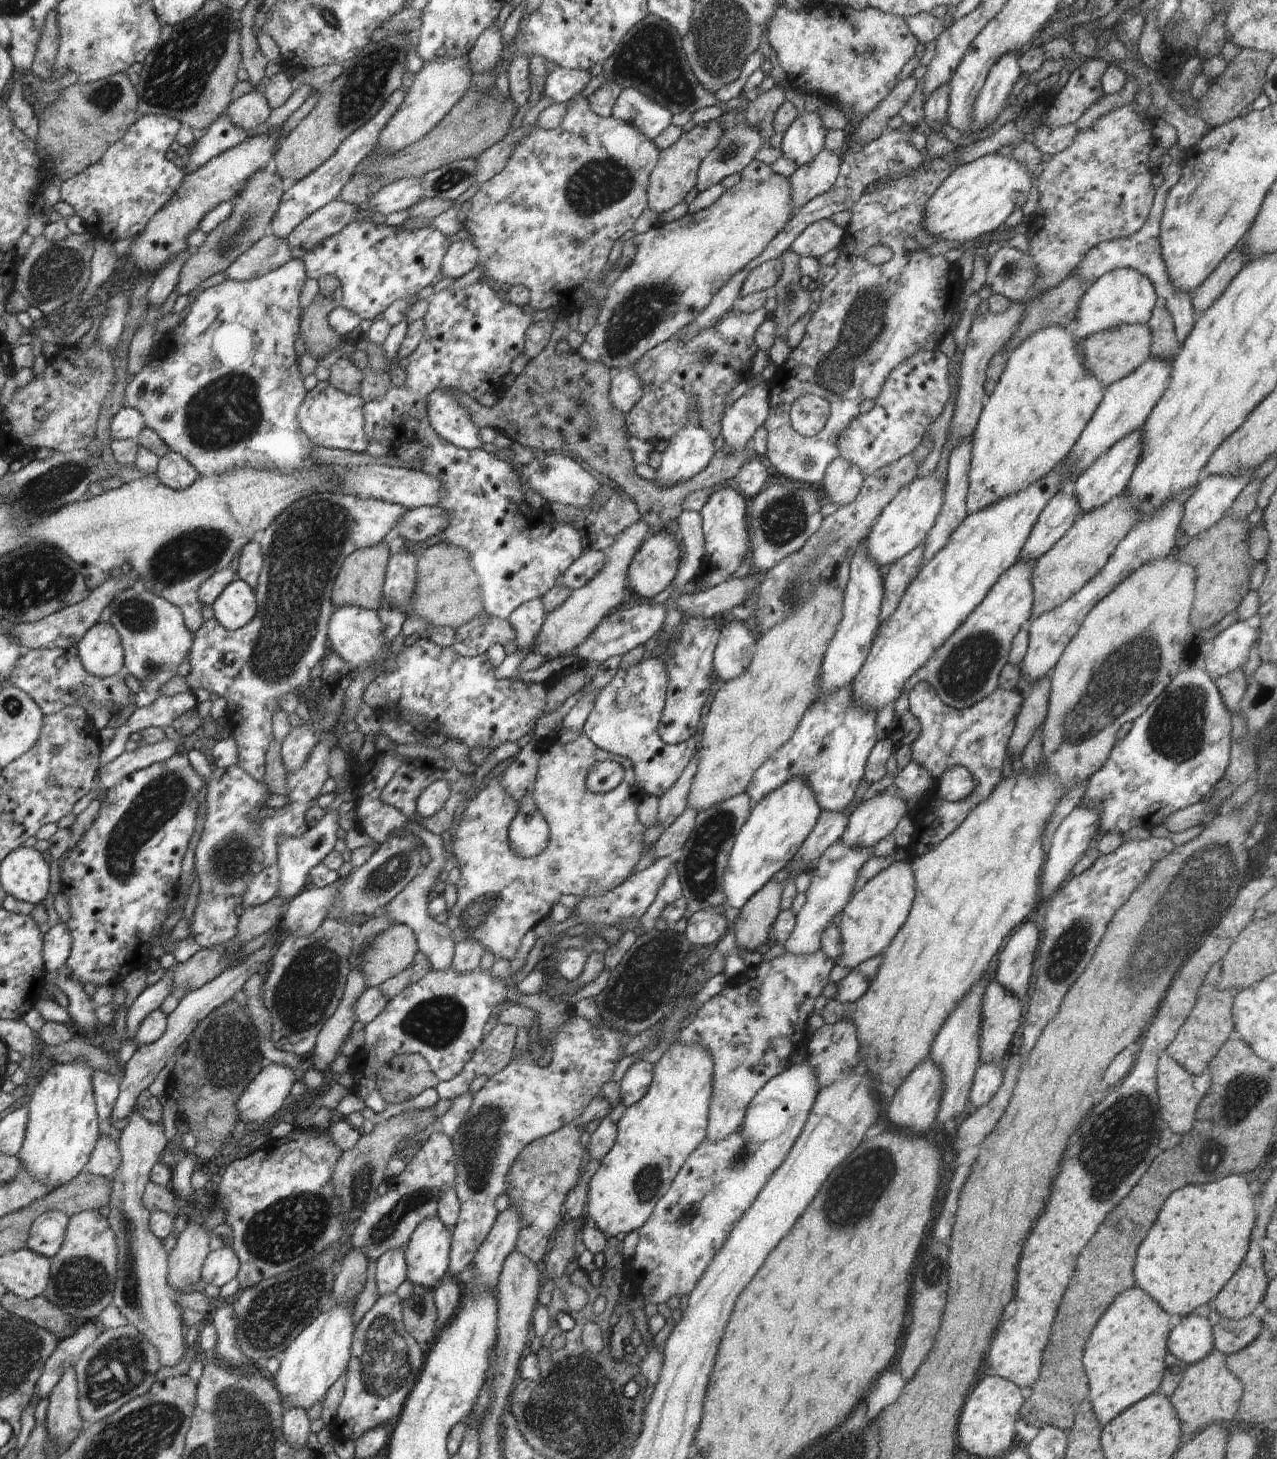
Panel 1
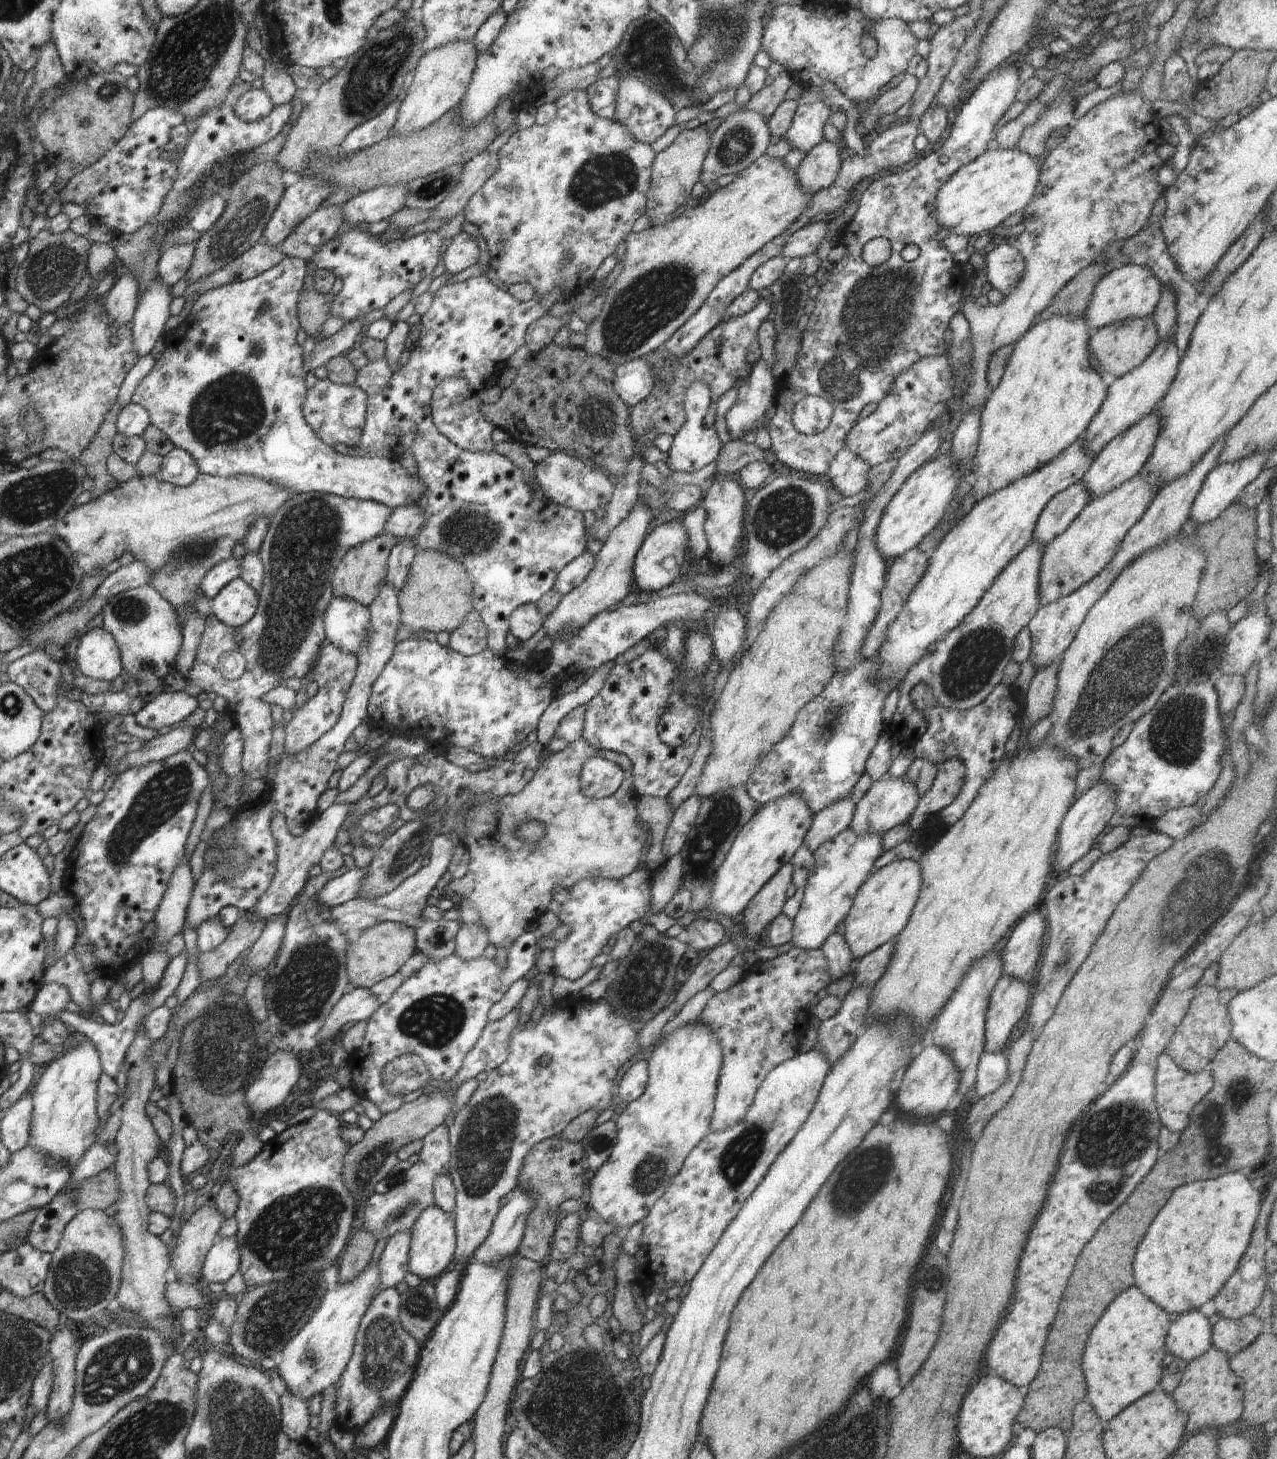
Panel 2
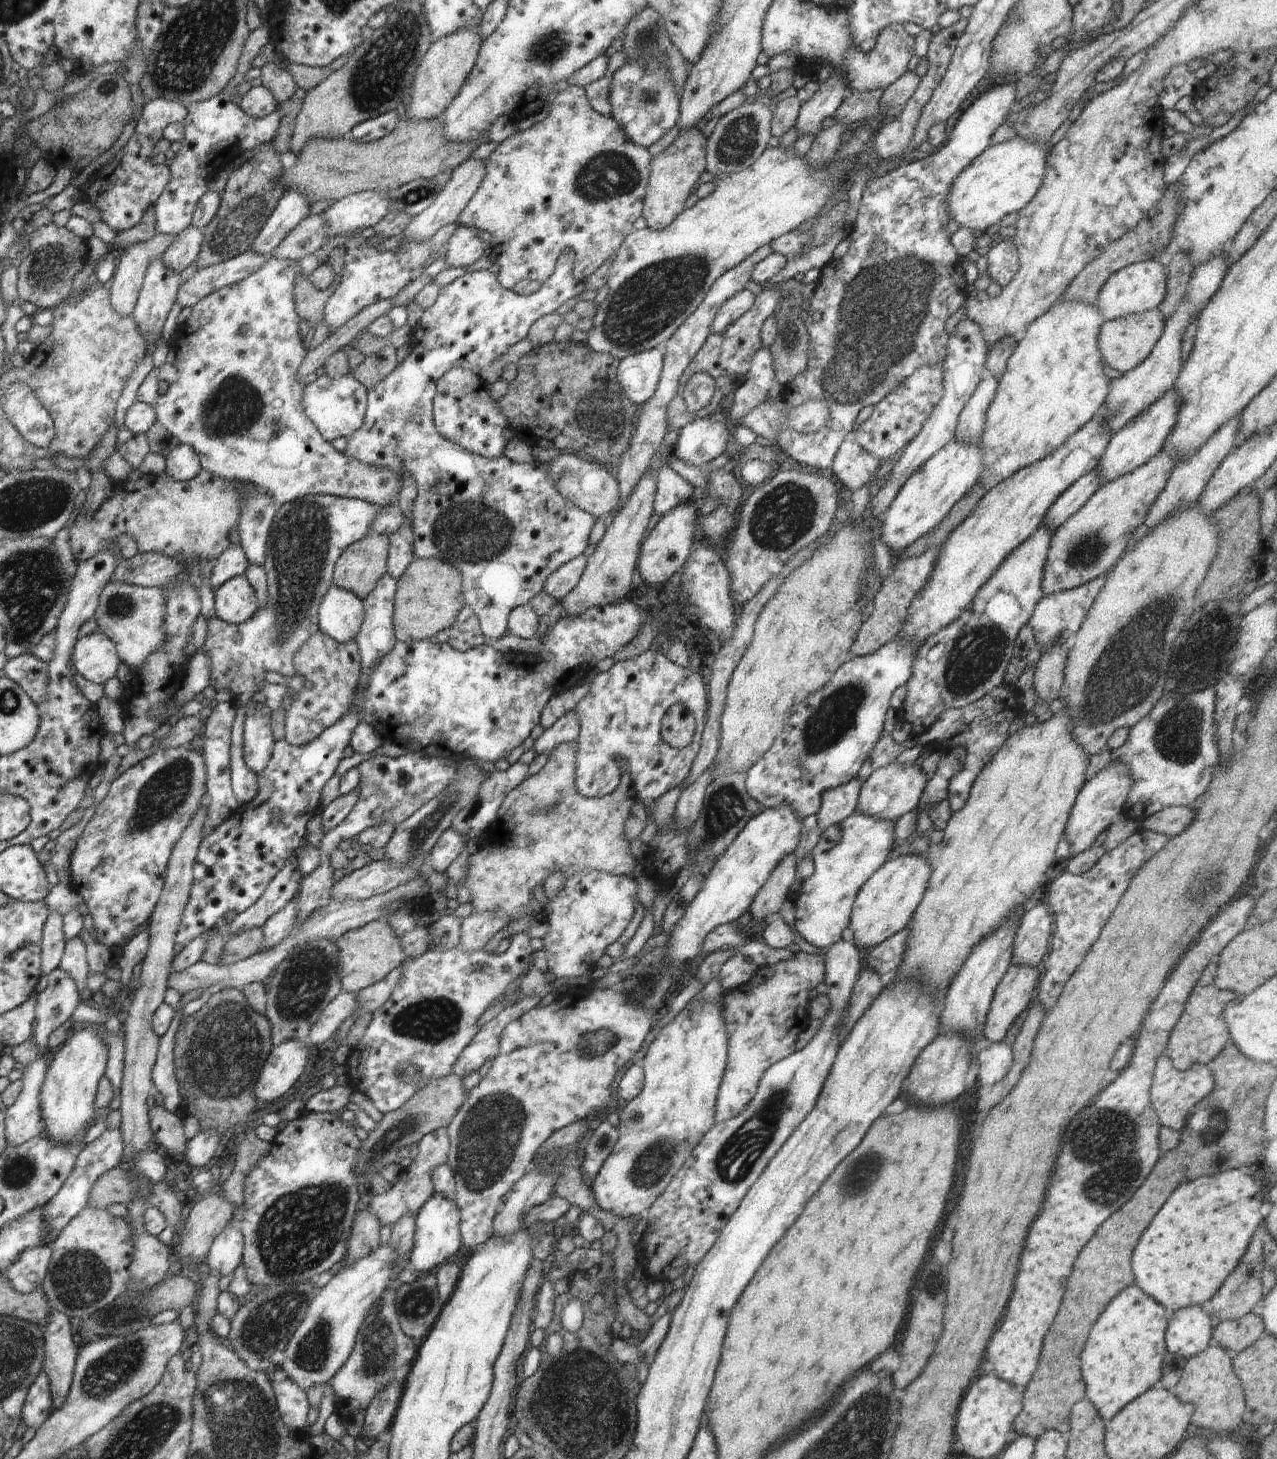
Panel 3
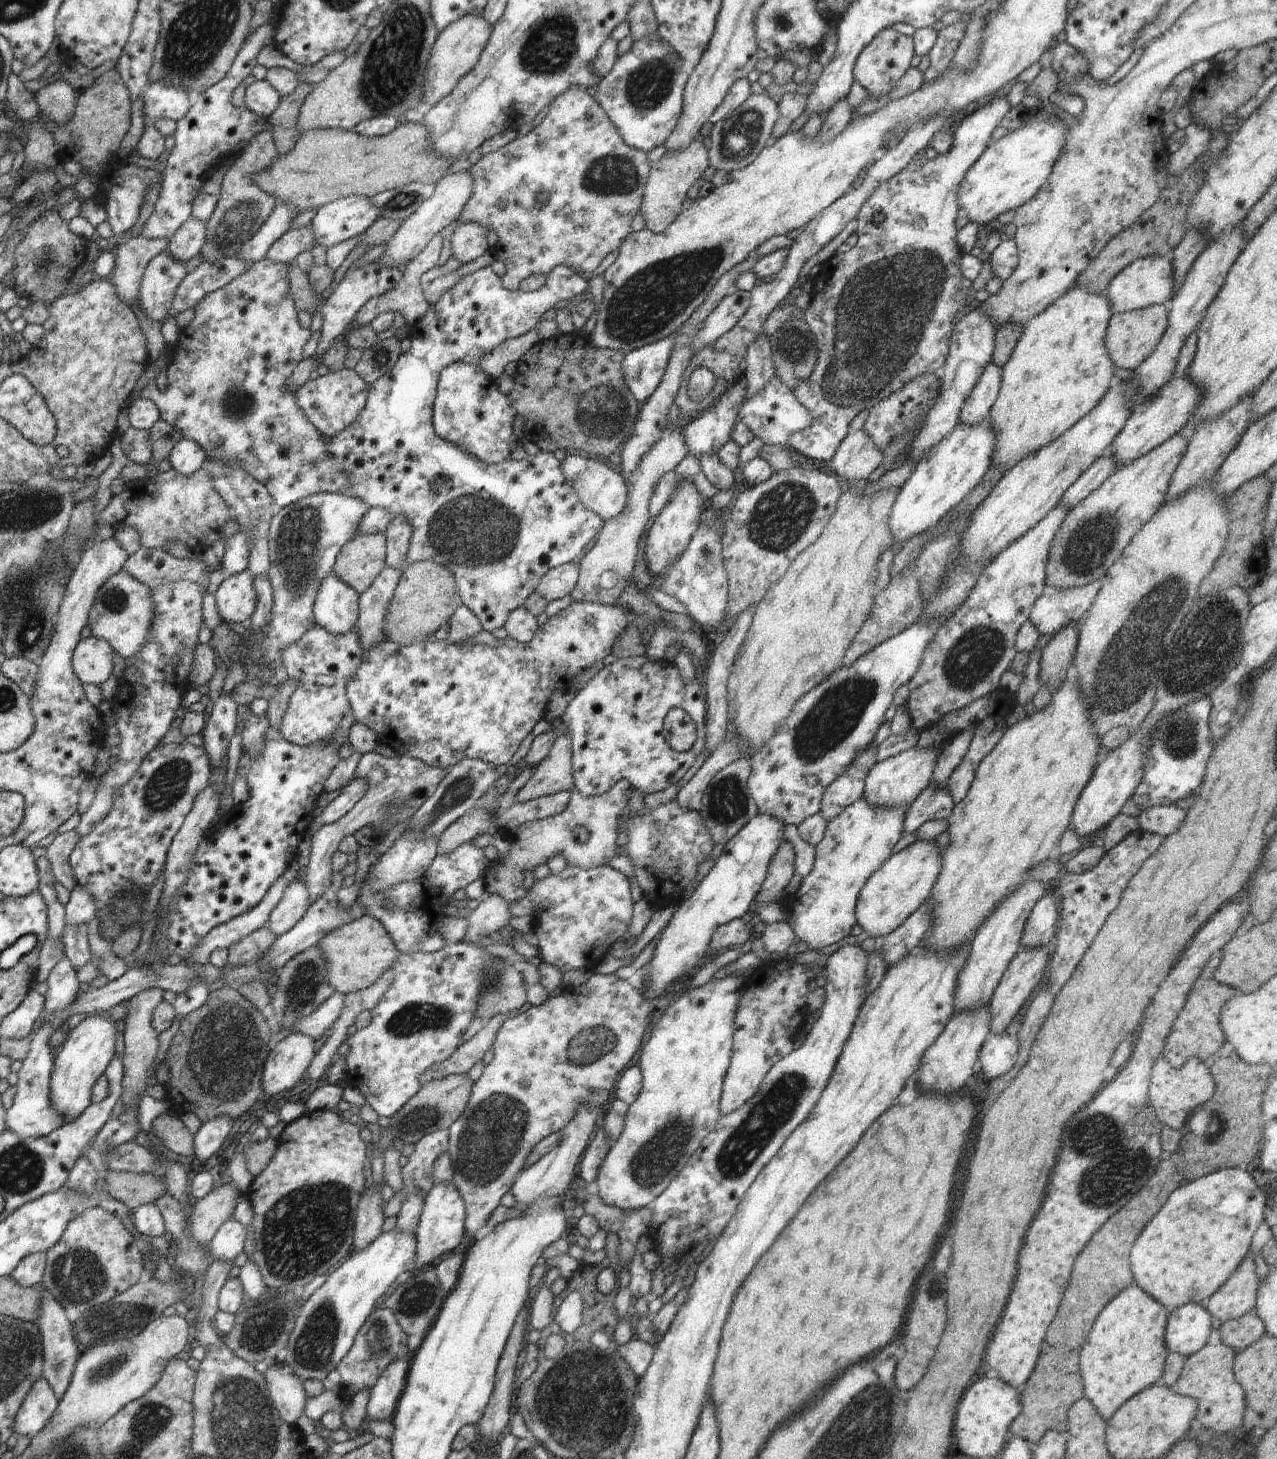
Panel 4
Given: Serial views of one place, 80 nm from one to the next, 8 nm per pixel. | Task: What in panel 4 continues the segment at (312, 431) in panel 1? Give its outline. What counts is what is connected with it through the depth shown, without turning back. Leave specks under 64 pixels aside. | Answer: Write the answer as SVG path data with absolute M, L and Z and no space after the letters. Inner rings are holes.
M342 369L319 376L315 380L308 379L295 393L295 402L302 409L304 416L326 438L334 438L347 426L350 426L366 406L369 384L354 372L353 369Z

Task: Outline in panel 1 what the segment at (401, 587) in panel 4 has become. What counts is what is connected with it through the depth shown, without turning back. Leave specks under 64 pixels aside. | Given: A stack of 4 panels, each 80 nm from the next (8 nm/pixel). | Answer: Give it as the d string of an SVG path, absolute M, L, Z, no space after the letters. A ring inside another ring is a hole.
M444 541L426 548L418 557L416 584L413 608L406 615L422 617L435 627L456 630L484 611L478 575L474 570L470 552L463 548Z

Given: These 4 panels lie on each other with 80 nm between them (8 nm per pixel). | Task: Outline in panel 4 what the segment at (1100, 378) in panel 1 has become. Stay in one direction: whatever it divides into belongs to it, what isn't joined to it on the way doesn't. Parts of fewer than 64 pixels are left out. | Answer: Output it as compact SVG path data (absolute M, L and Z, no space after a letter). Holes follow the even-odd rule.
M1159 304L1112 315L1106 327L1104 346L1115 366L1134 370L1141 362L1144 362L1158 346L1168 326L1168 315L1168 306Z

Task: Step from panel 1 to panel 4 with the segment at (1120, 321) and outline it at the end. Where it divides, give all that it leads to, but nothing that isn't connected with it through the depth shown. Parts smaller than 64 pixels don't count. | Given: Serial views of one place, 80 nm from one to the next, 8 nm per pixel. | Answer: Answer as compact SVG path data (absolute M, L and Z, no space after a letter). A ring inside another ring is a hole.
M1150 256L1135 260L1126 268L1123 268L1109 282L1104 296L1111 304L1111 314L1125 313L1143 309L1155 304L1167 305L1175 294L1173 289L1173 266L1163 256Z

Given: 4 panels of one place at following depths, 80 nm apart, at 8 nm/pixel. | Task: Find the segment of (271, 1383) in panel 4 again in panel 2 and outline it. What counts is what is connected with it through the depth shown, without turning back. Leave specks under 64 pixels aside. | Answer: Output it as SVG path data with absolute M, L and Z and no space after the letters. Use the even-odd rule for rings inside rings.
M288 1390L279 1396L279 1403L281 1404L281 1425L286 1436L290 1440L304 1442L312 1417L308 1403Z

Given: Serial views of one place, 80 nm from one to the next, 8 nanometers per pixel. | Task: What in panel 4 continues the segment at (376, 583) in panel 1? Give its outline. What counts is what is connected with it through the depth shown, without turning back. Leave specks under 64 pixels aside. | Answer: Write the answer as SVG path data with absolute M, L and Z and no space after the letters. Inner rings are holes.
M384 533L358 534L341 548L332 572L358 594L365 593L387 565L386 553Z

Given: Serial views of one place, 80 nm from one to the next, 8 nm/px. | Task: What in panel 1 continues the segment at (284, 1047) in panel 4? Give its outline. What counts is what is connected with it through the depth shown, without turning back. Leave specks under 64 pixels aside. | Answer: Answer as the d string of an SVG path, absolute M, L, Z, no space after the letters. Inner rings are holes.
M272 1063L266 1069L260 1071L252 1082L243 1090L236 1103L237 1118L245 1124L262 1124L270 1116L274 1116L284 1108L285 1098L289 1095L292 1083L298 1077L296 1070Z

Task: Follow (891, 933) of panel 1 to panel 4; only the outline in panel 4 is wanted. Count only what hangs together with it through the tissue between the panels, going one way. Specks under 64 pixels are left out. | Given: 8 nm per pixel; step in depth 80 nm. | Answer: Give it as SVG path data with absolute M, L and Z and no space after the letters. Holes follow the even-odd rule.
M915 838L914 842L896 854L891 854L886 862L882 863L878 870L871 874L871 877L866 881L866 884L860 891L858 902L855 908L856 922L862 928L865 935L864 938L870 944L873 940L888 936L894 932L913 912L916 912L922 903L926 902L932 892L934 883L940 874L941 869L941 850L936 840L922 841Z

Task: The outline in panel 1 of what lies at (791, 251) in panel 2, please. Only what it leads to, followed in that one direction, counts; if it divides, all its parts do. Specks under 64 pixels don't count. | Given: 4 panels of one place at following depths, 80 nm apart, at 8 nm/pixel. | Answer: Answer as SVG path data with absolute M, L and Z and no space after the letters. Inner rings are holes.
M820 219L809 224L797 236L791 248L799 257L814 257L820 259L826 252L840 248L845 229L836 225L832 219Z

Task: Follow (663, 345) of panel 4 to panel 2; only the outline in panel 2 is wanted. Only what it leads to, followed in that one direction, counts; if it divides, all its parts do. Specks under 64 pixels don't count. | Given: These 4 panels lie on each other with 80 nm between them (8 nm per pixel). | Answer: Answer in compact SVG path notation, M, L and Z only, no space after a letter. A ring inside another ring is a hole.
M643 358L632 359L616 366L613 389L632 408L651 393L654 382L649 363Z

